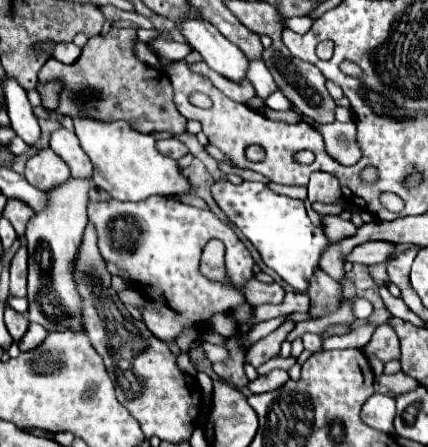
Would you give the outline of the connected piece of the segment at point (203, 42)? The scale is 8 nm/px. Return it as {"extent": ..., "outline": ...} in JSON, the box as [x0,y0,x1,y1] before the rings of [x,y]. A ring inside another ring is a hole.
{"extent":[180,17,248,83],"outline":[[[190,17],[180,25],[180,33],[214,71],[236,83],[246,79],[248,57],[226,37],[220,37],[220,31],[212,27],[212,23]]]}

